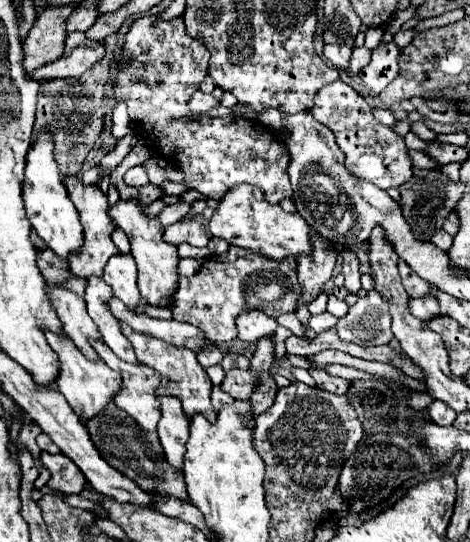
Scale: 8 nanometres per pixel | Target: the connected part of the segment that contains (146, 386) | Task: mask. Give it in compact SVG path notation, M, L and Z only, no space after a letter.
M94 341L92 347L96 349L96 353L106 361L106 365L110 365L110 369L118 369L118 373L122 375L122 389L118 391L118 397L114 397L114 403L124 409L142 429L146 431L156 431L156 425L158 425L158 419L160 419L160 407L158 407L158 399L154 395L154 391L160 387L160 385L166 385L166 377L162 377L160 373L154 373L150 367L146 365L130 365L118 357L114 357L114 353L110 353L108 345L104 345L102 341Z

